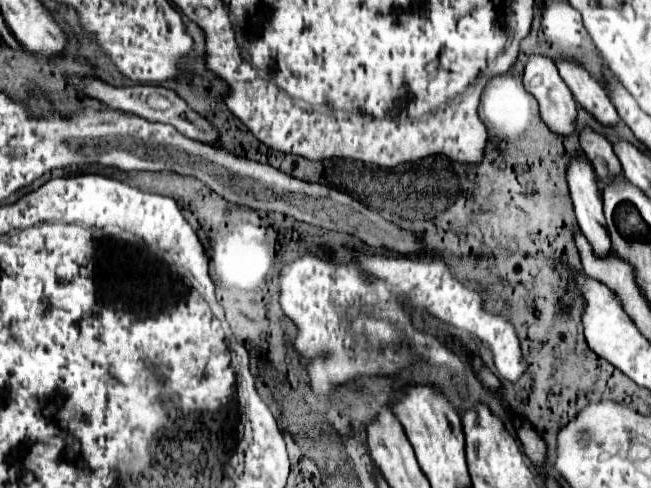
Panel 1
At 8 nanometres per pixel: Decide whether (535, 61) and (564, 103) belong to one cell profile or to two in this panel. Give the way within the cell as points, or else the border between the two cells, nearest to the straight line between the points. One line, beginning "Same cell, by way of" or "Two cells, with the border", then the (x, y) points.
Same cell, by way of (561, 94)

